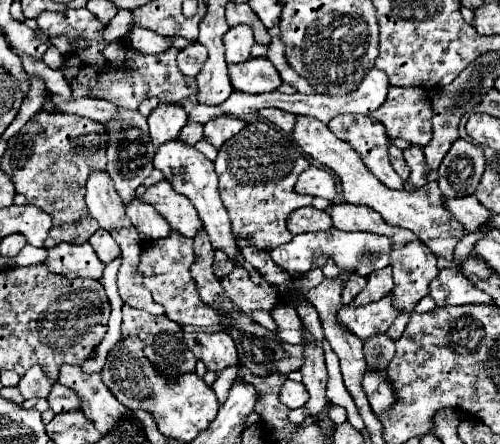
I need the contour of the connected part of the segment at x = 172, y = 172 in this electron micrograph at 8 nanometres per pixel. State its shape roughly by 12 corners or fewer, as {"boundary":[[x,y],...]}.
{"boundary":[[173,139],[153,159],[199,211],[213,249],[237,265],[237,243],[213,163]]}

